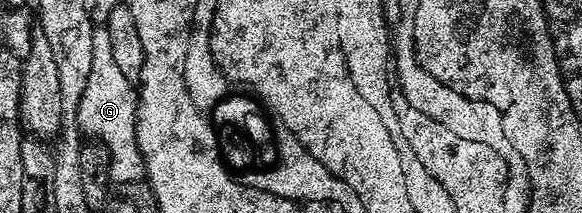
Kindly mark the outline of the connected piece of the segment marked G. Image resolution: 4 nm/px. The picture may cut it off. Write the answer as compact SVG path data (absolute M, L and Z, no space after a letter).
M107 28L94 29L94 64L90 68L90 78L86 80L86 90L82 92L80 101L80 129L89 139L101 142L110 152L110 179L113 183L123 184L146 178L136 135L137 101L137 87L126 80L125 74L114 61L110 32Z

